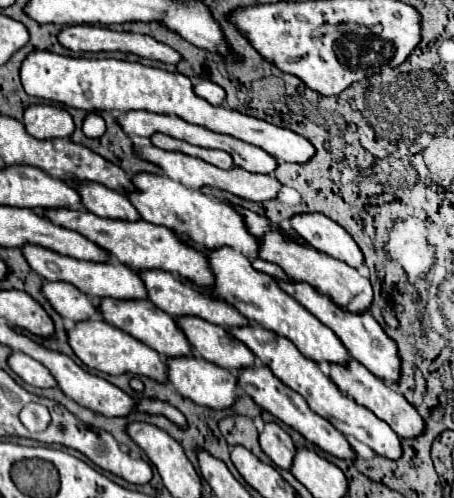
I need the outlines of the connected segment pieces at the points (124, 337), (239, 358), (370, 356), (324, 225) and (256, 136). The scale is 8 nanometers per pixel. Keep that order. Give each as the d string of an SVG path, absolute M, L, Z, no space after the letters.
M87 320L75 324L73 330L69 330L69 344L75 350L75 354L89 366L105 374L135 374L135 376L147 376L161 384L167 384L167 364L165 360L143 342L135 340L127 332L103 322L103 320Z
M195 316L177 318L179 328L187 334L197 356L227 370L243 370L255 364L255 354L229 334L227 328L205 322Z
M279 282L279 286L291 294L297 302L301 302L313 316L317 316L325 326L329 326L337 338L343 342L343 346L349 350L351 358L355 358L359 364L363 364L373 376L383 378L391 384L399 384L399 374L401 374L401 358L399 358L399 348L397 344L385 334L385 330L379 326L379 322L369 314L351 314L333 304L327 296L317 294L309 284L305 282Z
M301 214L291 218L291 228L303 236L315 250L325 252L353 268L363 266L363 252L351 234L323 214Z
M37 50L37 52L31 52L23 60L21 82L29 96L37 96L37 98L65 104L69 108L79 108L85 112L147 110L147 112L157 112L157 114L175 114L183 118L185 122L199 124L213 132L227 134L243 142L255 144L263 148L265 152L269 152L279 162L305 164L317 152L313 144L309 144L309 140L305 140L303 136L299 136L297 132L289 128L269 124L265 120L241 114L225 106L209 104L207 100L199 98L193 92L193 84L187 76L179 72L167 72L167 70L143 66L139 62L127 62L127 60L115 60L115 58L103 58L103 60L71 58L71 56L61 56L47 50Z

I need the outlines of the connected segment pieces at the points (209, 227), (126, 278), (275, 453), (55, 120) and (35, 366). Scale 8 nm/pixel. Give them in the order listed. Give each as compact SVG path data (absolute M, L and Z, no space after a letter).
M137 174L133 176L133 184L137 186L137 192L129 194L129 200L143 220L165 226L203 250L217 250L221 246L229 246L243 252L249 260L259 258L257 238L249 232L249 228L245 228L245 218L231 204L211 200L199 190L191 190L167 176Z
M23 246L23 254L29 262L29 266L43 276L49 282L69 282L75 288L79 288L81 292L93 296L93 298L113 298L113 300L145 300L147 298L147 288L141 280L141 276L137 276L137 272L133 272L131 268L127 268L125 264L111 260L107 264L101 262L85 262L85 260L75 260L69 256L61 256L53 250L41 248L41 246Z
M269 422L269 424L265 424L263 432L259 434L259 442L261 442L263 452L265 452L279 468L291 470L291 466L293 466L293 456L297 454L297 450L295 450L295 444L293 444L291 436L289 436L285 430L281 430L275 422Z
M33 104L25 110L25 130L37 140L51 138L69 138L73 134L73 120L69 112L49 106L49 104Z
M13 352L9 356L9 366L19 378L23 378L23 382L27 382L35 388L55 388L57 386L51 372L41 362L33 360L31 356L27 356L23 352Z

